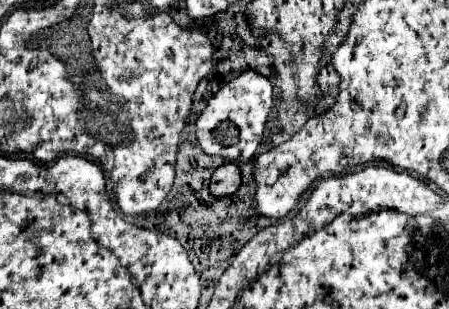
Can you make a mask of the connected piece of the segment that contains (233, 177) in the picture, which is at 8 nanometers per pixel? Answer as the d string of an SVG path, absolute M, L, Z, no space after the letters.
M223 164L219 166L213 176L211 176L211 184L209 184L209 192L211 196L215 198L223 198L223 196L229 196L233 194L241 184L241 174L239 174L239 168L235 164Z

